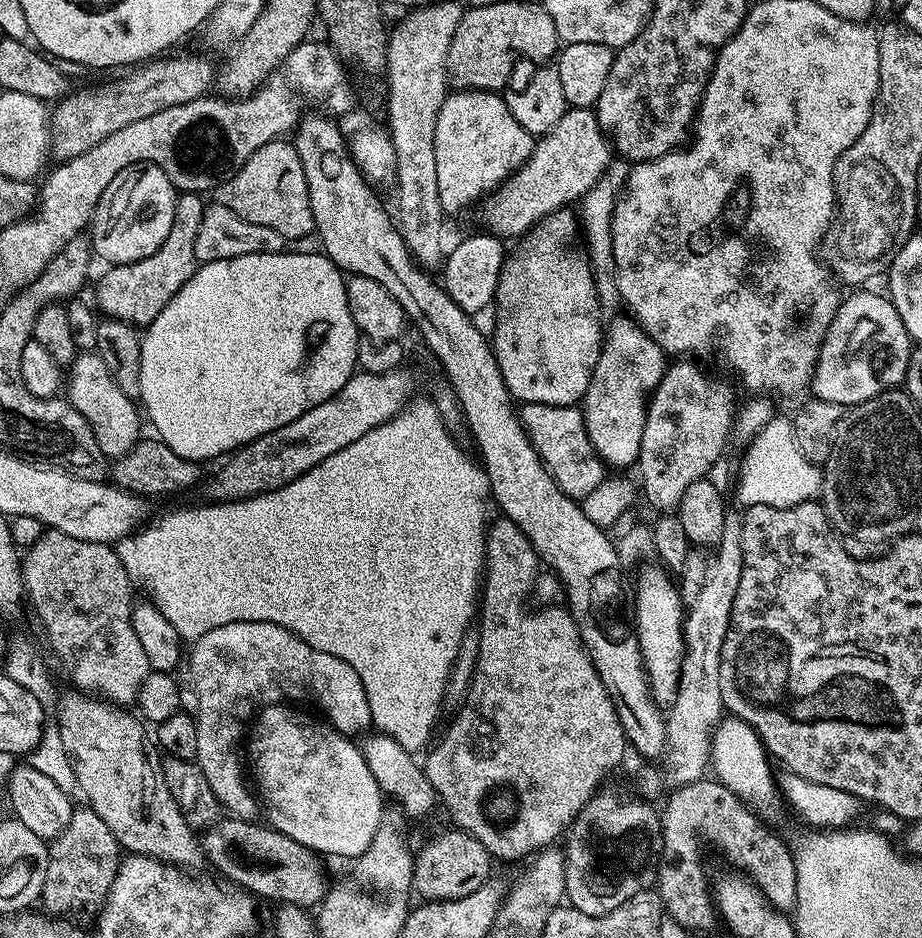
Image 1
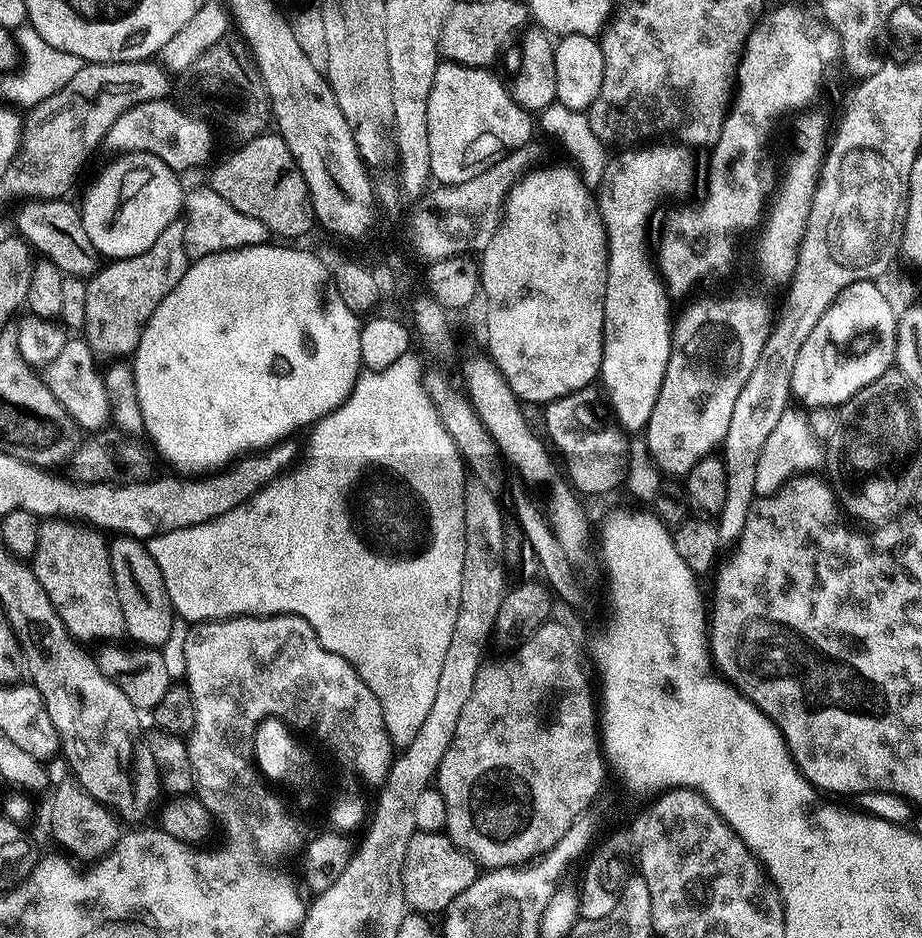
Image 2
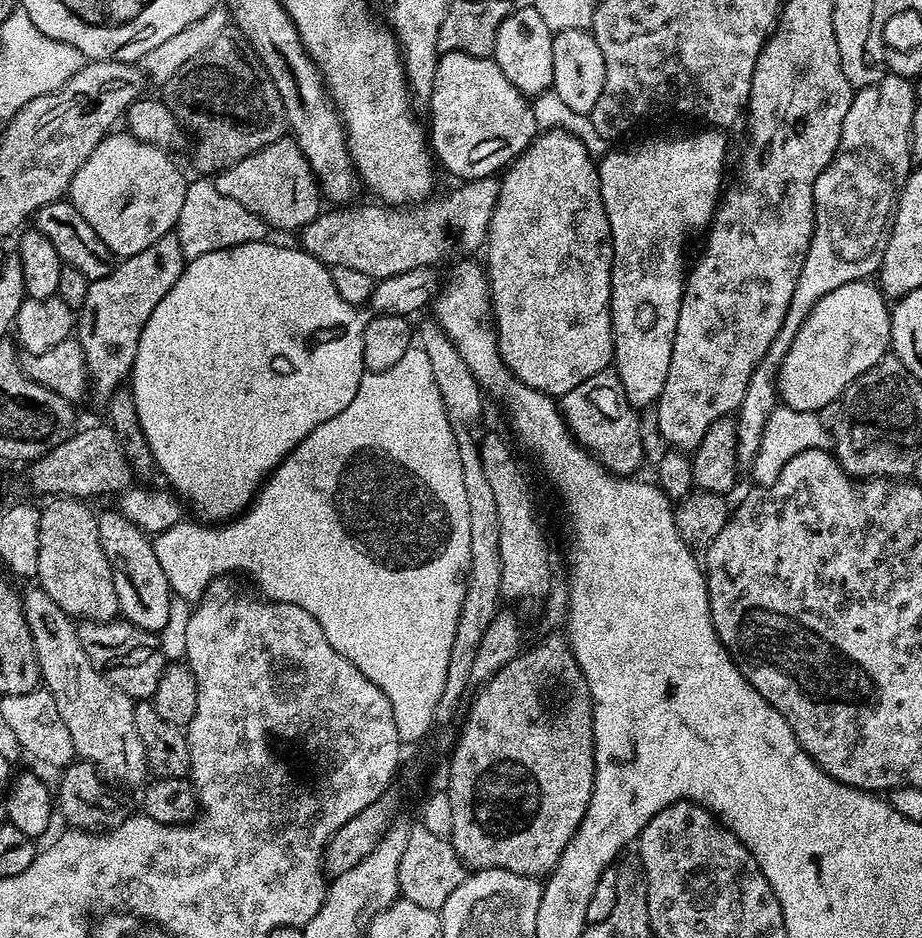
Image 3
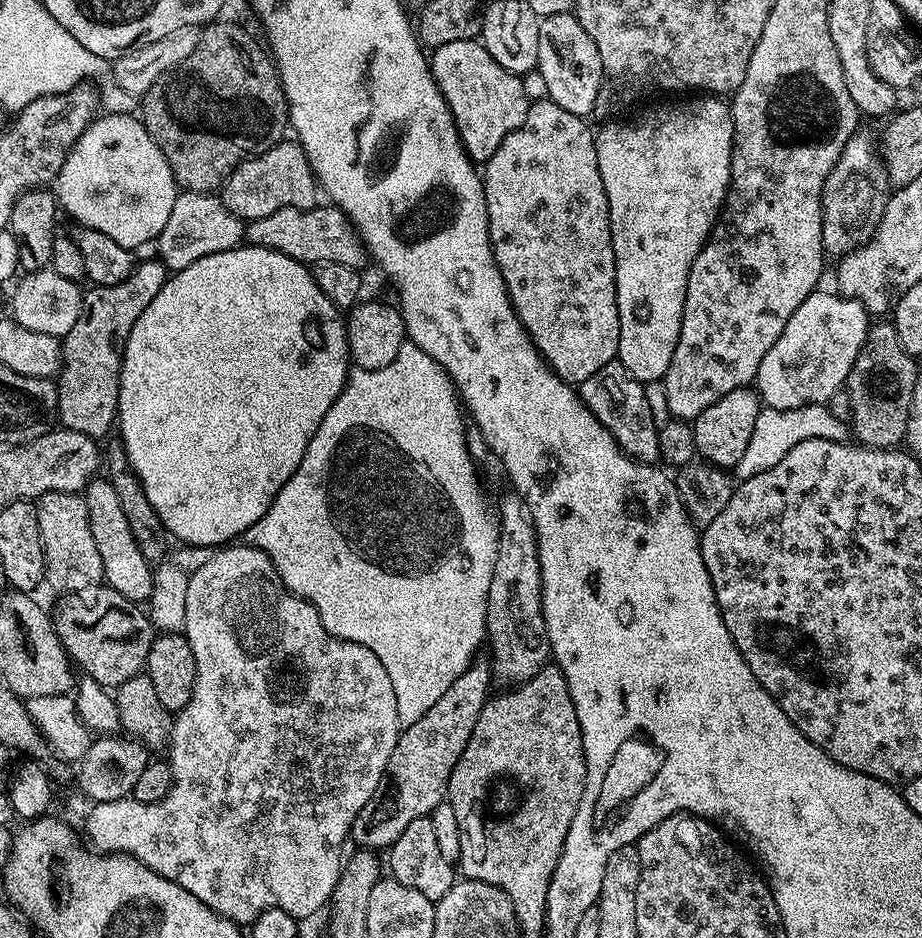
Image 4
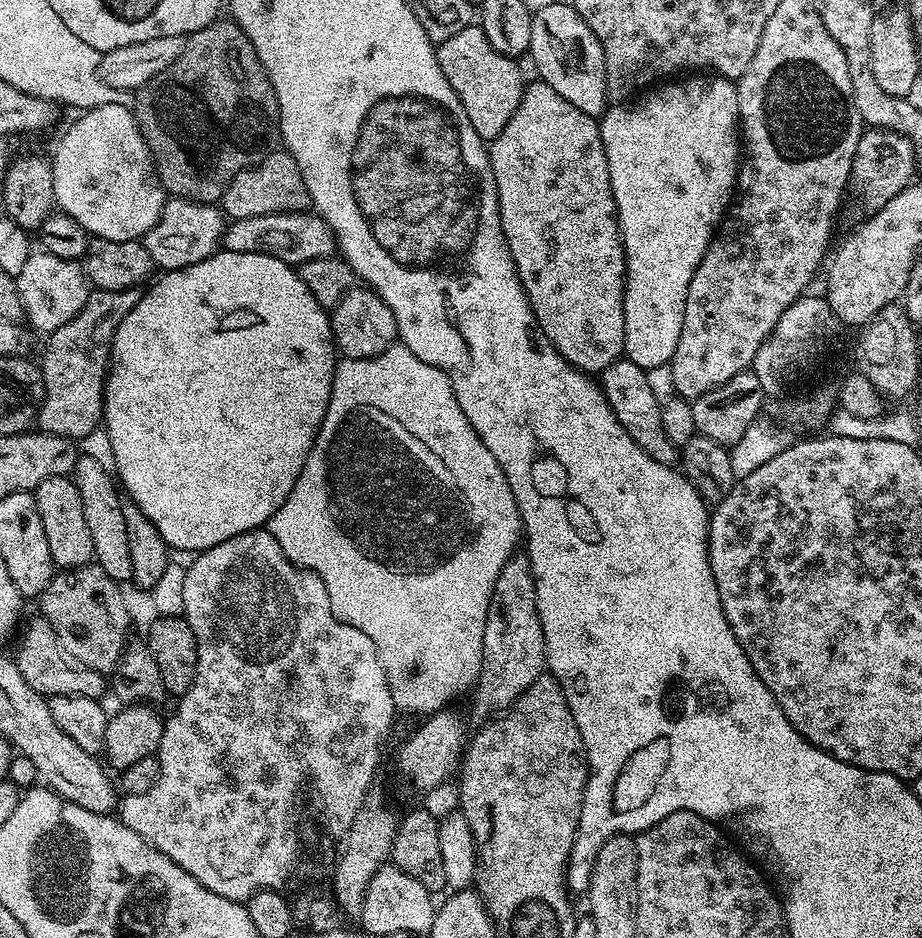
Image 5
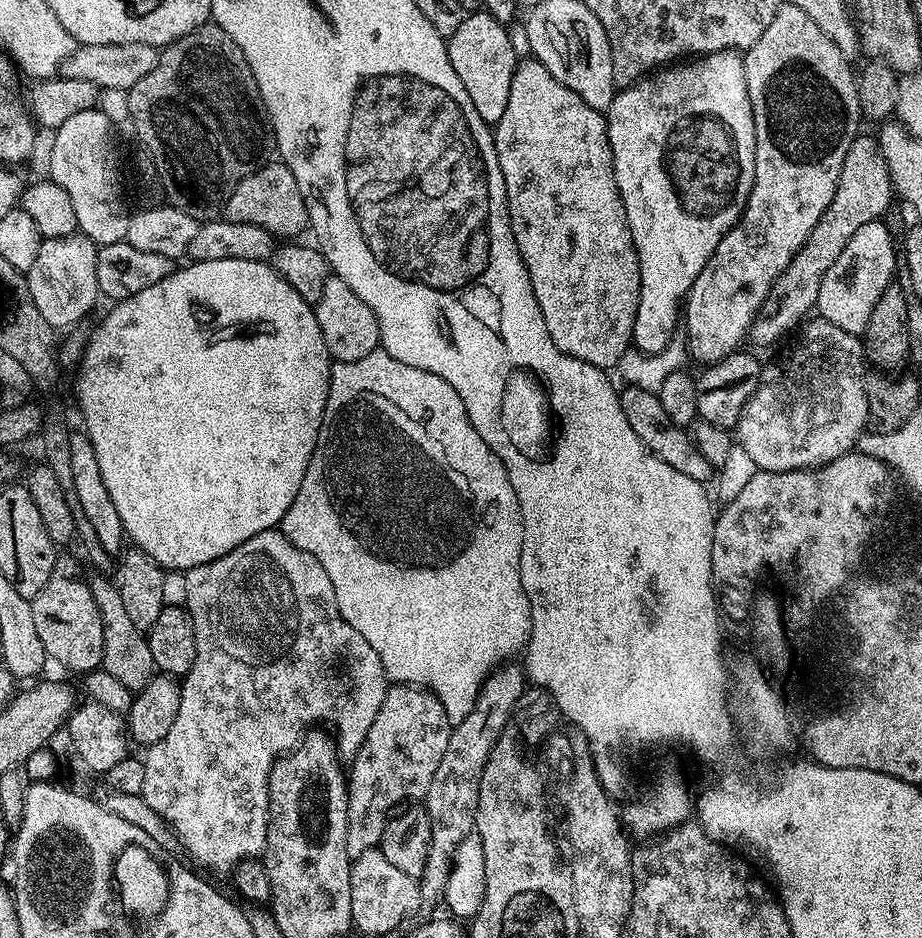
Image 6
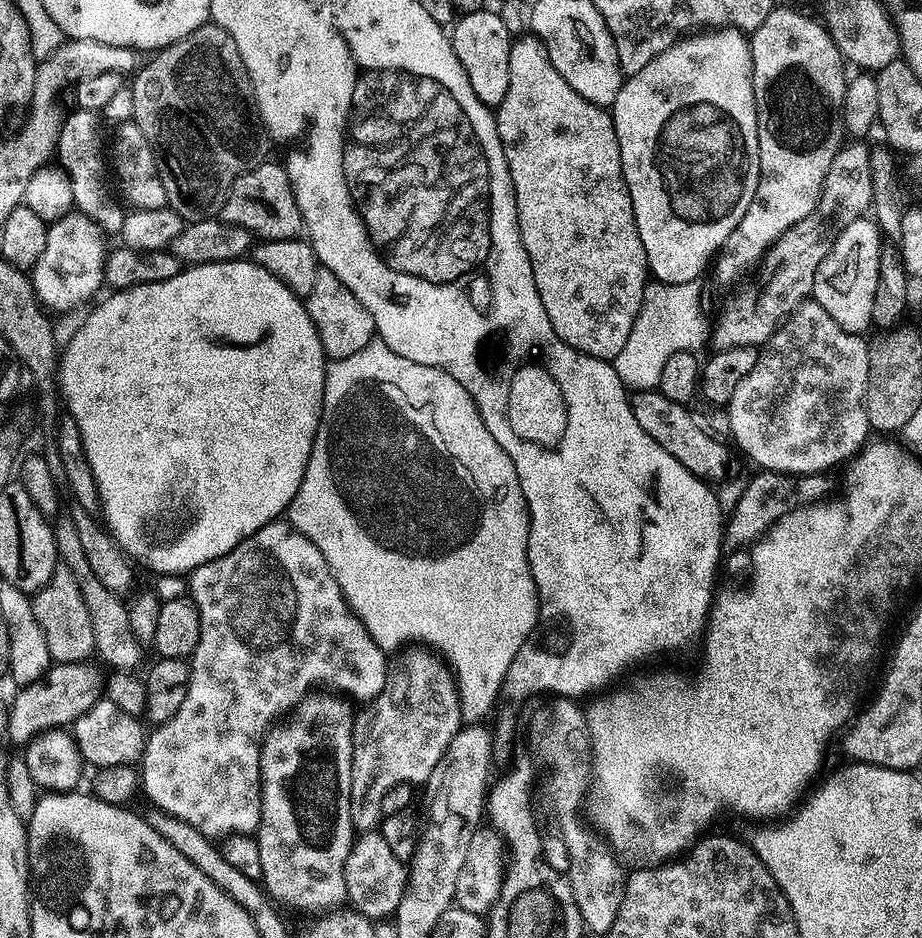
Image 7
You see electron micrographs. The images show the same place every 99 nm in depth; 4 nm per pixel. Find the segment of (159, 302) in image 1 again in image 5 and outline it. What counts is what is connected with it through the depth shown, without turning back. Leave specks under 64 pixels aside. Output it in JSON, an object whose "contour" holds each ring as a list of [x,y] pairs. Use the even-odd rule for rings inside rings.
{"contour":[[[140,288],[126,290],[89,291],[86,302],[70,322],[58,326],[47,333],[44,344],[44,357],[38,360],[40,377],[44,379],[44,401],[36,415],[39,431],[49,432],[52,436],[66,436],[73,442],[80,442],[83,436],[101,427],[104,418],[104,385],[108,374],[108,361],[112,355],[112,339],[126,314],[138,306],[142,292]]]}

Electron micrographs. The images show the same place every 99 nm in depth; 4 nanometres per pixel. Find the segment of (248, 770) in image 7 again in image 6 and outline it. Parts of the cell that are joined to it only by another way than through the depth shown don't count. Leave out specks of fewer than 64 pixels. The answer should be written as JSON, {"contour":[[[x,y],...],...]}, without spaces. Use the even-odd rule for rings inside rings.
{"contour":[[[268,528],[264,532],[254,534],[246,542],[234,546],[224,556],[214,557],[205,564],[187,569],[185,580],[186,609],[193,622],[196,657],[180,684],[180,705],[178,718],[174,718],[174,726],[170,726],[170,731],[167,732],[166,738],[162,738],[162,742],[147,745],[145,752],[148,753],[143,753],[146,782],[142,795],[165,824],[175,832],[175,839],[180,844],[184,843],[185,850],[202,867],[228,874],[243,860],[259,857],[267,849],[268,783],[277,760],[291,753],[310,726],[327,726],[334,733],[337,753],[344,758],[355,757],[362,742],[366,742],[366,734],[370,731],[370,725],[378,714],[378,706],[382,706],[382,698],[388,693],[390,684],[374,646],[370,646],[370,642],[366,642],[366,638],[362,638],[362,634],[358,634],[358,630],[354,630],[354,626],[350,626],[350,622],[342,618],[334,598],[334,586],[330,586],[330,574],[322,570],[322,562],[318,562],[316,556],[311,556],[309,552],[303,552],[298,546],[291,544],[283,532],[276,528]]]}

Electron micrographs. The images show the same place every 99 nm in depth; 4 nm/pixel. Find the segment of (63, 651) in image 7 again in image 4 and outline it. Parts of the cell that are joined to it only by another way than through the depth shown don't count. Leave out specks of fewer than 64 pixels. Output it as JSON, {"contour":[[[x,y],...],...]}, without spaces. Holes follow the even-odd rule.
{"contour":[[[104,582],[92,584],[86,590],[61,595],[59,599],[56,612],[54,608],[54,623],[60,645],[78,665],[79,671],[80,668],[84,671],[83,675],[87,679],[97,680],[104,688],[115,690],[122,682],[139,676],[145,671],[154,639],[154,627],[143,607],[137,606]]]}

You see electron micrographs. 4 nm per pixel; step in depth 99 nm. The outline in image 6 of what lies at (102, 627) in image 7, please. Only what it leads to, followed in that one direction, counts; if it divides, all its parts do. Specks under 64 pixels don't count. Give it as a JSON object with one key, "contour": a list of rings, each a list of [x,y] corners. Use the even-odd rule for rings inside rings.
{"contour":[[[104,574],[96,575],[100,576],[91,577],[90,583],[104,623],[103,671],[114,674],[114,678],[118,678],[118,682],[122,682],[122,686],[126,686],[134,694],[141,692],[158,672],[147,635],[138,626],[134,626],[130,614],[126,614],[126,605],[122,603],[122,594],[118,594],[115,583],[109,577],[107,580]]]}

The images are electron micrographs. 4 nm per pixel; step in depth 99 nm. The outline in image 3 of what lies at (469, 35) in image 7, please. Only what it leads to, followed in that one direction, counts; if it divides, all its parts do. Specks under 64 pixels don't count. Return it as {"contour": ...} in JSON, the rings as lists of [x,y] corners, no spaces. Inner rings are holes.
{"contour":[[[461,52],[443,53],[437,59],[434,70],[434,90],[430,107],[430,147],[439,167],[441,164],[450,175],[457,176],[457,181],[460,182],[471,182],[483,176],[496,176],[517,156],[521,156],[538,135],[529,97],[523,96],[512,85],[510,78],[502,74],[495,59],[487,56],[471,56]]]}

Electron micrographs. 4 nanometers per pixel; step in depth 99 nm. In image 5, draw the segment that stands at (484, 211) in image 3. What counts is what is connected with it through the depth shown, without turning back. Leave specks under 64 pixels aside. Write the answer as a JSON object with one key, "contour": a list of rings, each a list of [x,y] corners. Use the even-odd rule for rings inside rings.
{"contour":[[[311,211],[258,214],[258,218],[233,220],[224,229],[222,248],[238,254],[266,254],[293,266],[314,258],[326,258],[337,251],[336,235],[321,216]]]}

